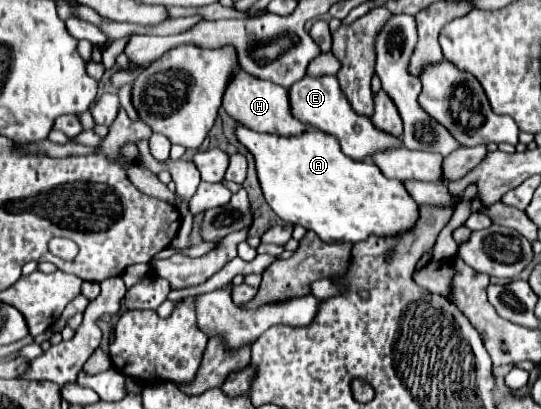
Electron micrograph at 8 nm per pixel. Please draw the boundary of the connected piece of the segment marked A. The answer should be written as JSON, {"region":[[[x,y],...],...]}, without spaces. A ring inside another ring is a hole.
{"region":[[[236,123],[236,139],[254,155],[258,181],[260,181],[264,199],[272,207],[272,211],[280,219],[292,225],[302,225],[304,229],[314,231],[326,243],[334,243],[334,241],[358,243],[358,241],[368,239],[370,233],[398,235],[402,231],[412,229],[418,219],[418,205],[414,203],[414,199],[408,195],[408,191],[404,189],[400,181],[386,179],[374,163],[358,163],[346,157],[340,151],[338,141],[324,131],[306,129],[300,135],[284,137],[284,135],[272,135],[272,133],[256,133]]]}

